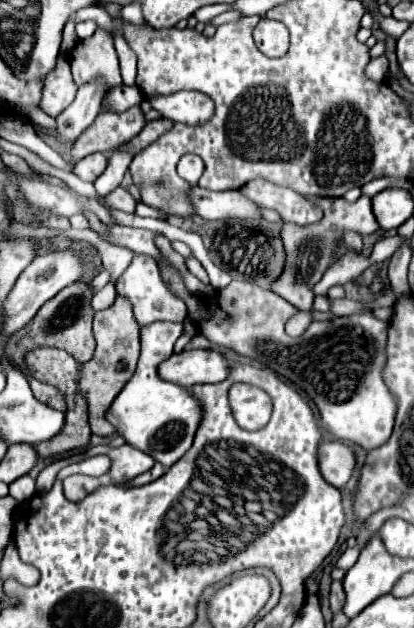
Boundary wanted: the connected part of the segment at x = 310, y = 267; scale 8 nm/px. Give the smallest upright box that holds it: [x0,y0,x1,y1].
[272,196,378,310]

